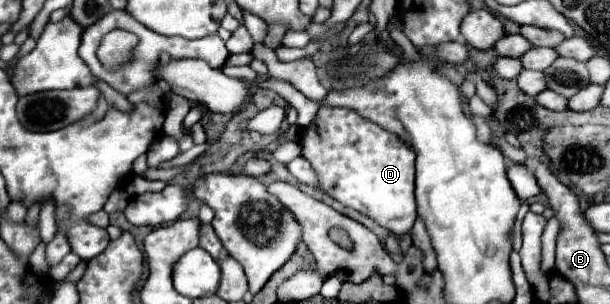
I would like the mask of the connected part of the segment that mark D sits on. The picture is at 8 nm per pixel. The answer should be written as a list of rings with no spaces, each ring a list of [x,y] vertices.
[[[323,105],[311,125],[301,131],[299,145],[317,175],[321,191],[341,205],[371,217],[397,237],[411,231],[417,219],[413,195],[415,153],[401,139],[381,131],[381,127],[369,123],[353,109]]]

